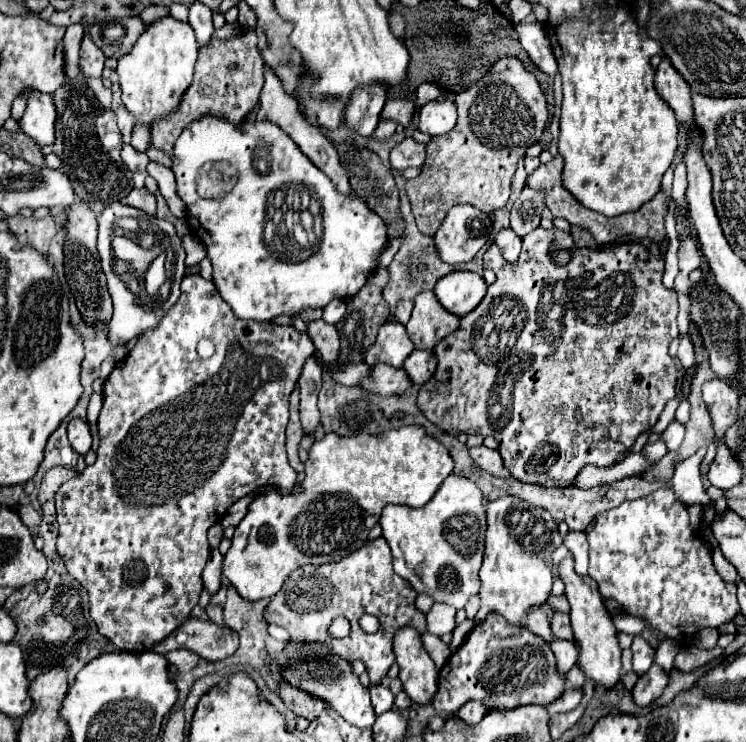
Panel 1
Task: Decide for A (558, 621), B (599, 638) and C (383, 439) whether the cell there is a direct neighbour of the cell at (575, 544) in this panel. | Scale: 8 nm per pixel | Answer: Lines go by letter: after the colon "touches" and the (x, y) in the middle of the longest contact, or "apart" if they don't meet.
A: apart
B: touches (575, 565)
C: apart

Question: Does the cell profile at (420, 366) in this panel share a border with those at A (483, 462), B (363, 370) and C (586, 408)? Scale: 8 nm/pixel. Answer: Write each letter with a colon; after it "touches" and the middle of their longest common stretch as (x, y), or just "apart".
A: apart
B: apart
C: touches (435, 369)

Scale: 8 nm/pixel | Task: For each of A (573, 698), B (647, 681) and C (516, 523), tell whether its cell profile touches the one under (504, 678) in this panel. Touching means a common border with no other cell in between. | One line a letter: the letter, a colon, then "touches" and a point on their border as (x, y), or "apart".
A: touches (557, 699)
B: apart
C: touches (500, 615)

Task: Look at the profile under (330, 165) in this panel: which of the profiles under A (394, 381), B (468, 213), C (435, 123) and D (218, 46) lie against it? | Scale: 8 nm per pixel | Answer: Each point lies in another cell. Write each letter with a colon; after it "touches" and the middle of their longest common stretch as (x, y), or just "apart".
A: apart
B: apart
C: apart
D: touches (259, 93)

